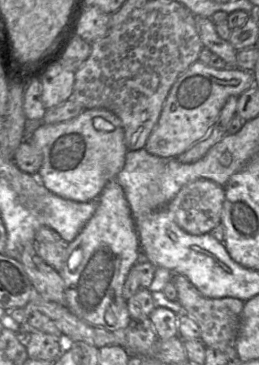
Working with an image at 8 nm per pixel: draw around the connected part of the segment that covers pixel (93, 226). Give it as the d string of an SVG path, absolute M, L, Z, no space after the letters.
M117 179L100 196L95 214L68 244L62 269L66 307L79 319L109 332L124 331L131 321L123 287L131 268L141 259L136 225L124 190Z

